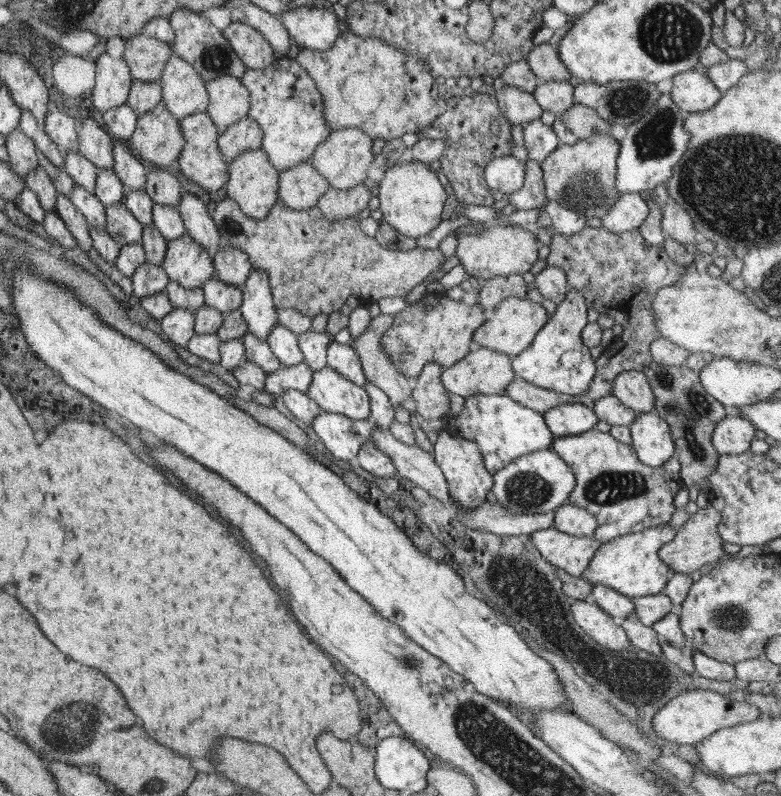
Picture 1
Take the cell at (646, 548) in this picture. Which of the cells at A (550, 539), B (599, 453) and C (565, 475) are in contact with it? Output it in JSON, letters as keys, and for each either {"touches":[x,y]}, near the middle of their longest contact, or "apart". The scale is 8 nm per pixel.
{"A":{"touches":[591,558]},"B":{"touches":[634,531]},"C":"apart"}

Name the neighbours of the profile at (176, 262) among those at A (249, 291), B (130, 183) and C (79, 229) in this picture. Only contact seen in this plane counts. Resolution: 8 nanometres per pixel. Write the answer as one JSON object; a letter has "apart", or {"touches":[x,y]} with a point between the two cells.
{"A":"apart","B":"apart","C":"apart"}

